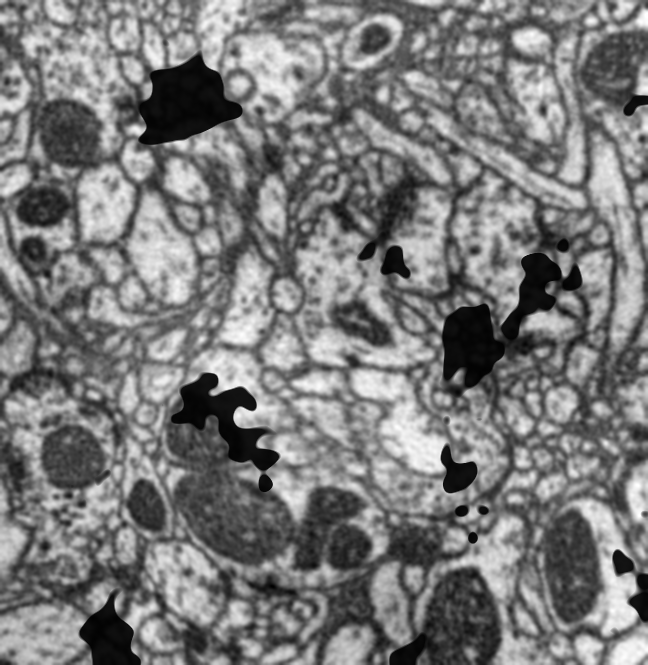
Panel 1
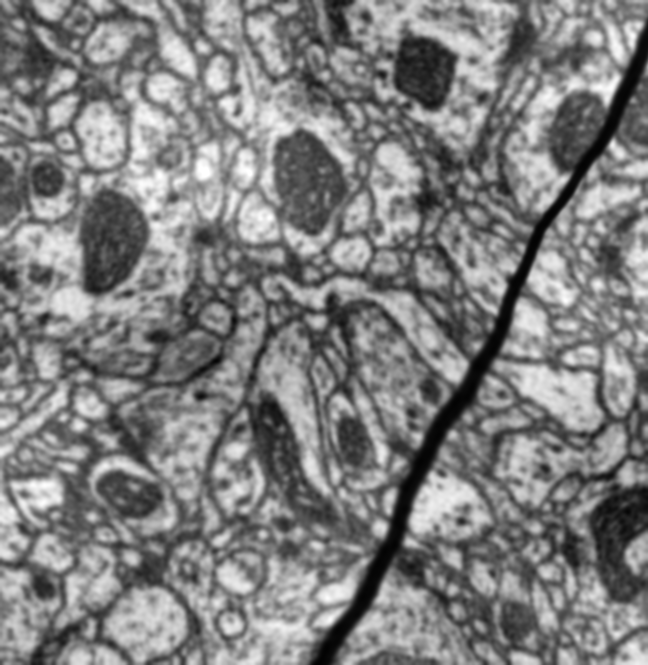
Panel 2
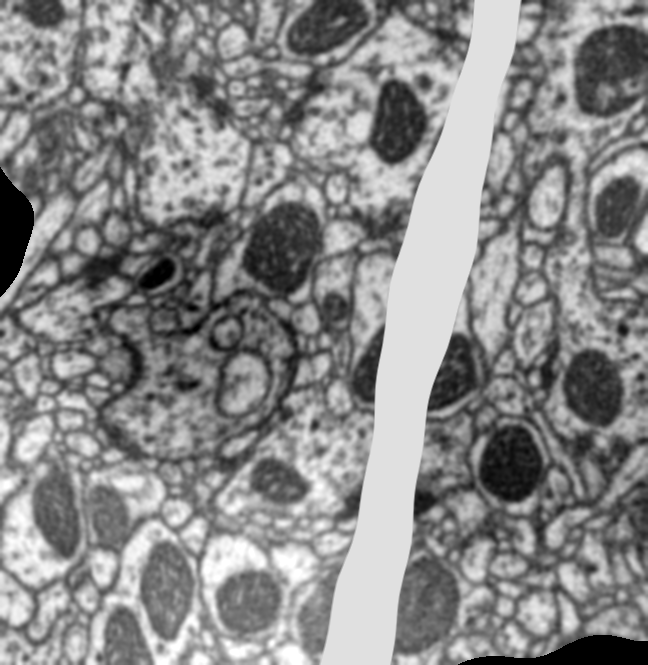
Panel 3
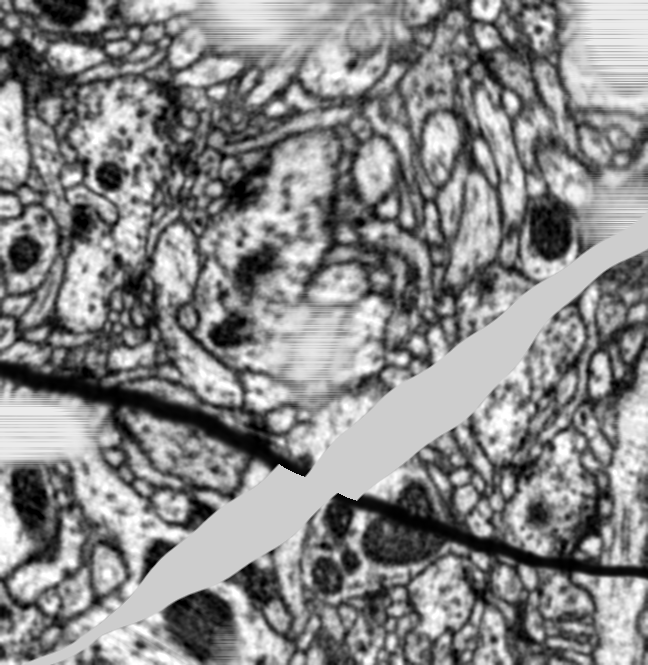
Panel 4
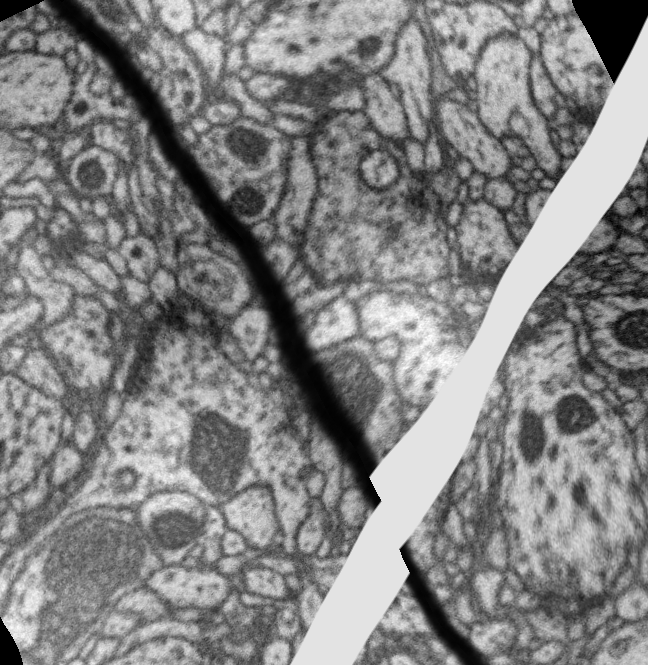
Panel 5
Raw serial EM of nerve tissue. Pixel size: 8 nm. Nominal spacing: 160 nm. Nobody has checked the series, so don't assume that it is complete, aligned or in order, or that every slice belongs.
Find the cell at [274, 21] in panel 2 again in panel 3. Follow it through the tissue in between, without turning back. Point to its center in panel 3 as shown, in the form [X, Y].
[335, 9]

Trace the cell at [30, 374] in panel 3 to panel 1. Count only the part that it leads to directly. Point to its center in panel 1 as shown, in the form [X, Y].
[581, 360]

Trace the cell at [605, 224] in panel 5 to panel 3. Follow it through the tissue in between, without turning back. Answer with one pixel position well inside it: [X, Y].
[69, 364]

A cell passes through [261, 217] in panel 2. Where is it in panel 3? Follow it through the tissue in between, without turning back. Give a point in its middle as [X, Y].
[332, 286]

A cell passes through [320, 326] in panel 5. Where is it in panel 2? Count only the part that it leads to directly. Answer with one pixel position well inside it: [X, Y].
[350, 254]

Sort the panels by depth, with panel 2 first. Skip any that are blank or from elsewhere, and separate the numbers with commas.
2, 5, 4, 1, 3

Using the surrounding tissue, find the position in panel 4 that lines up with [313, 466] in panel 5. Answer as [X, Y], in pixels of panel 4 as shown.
[423, 225]

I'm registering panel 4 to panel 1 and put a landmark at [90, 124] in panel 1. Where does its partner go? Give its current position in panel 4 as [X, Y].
[515, 108]

